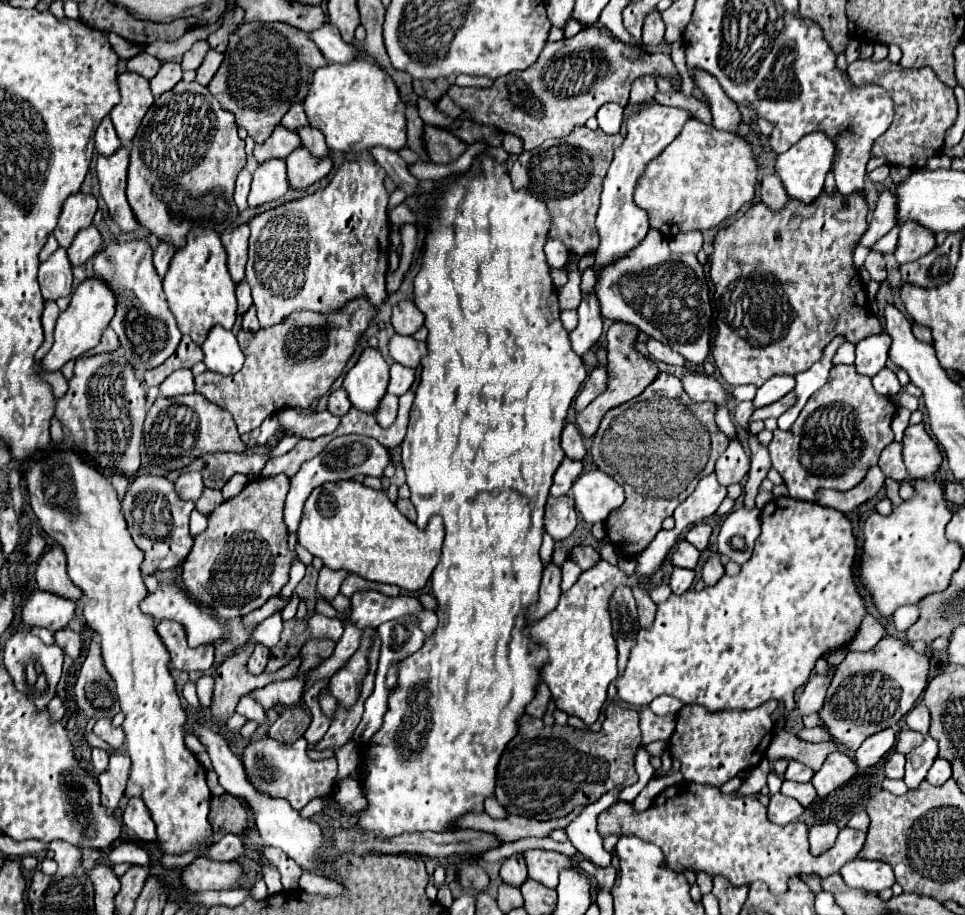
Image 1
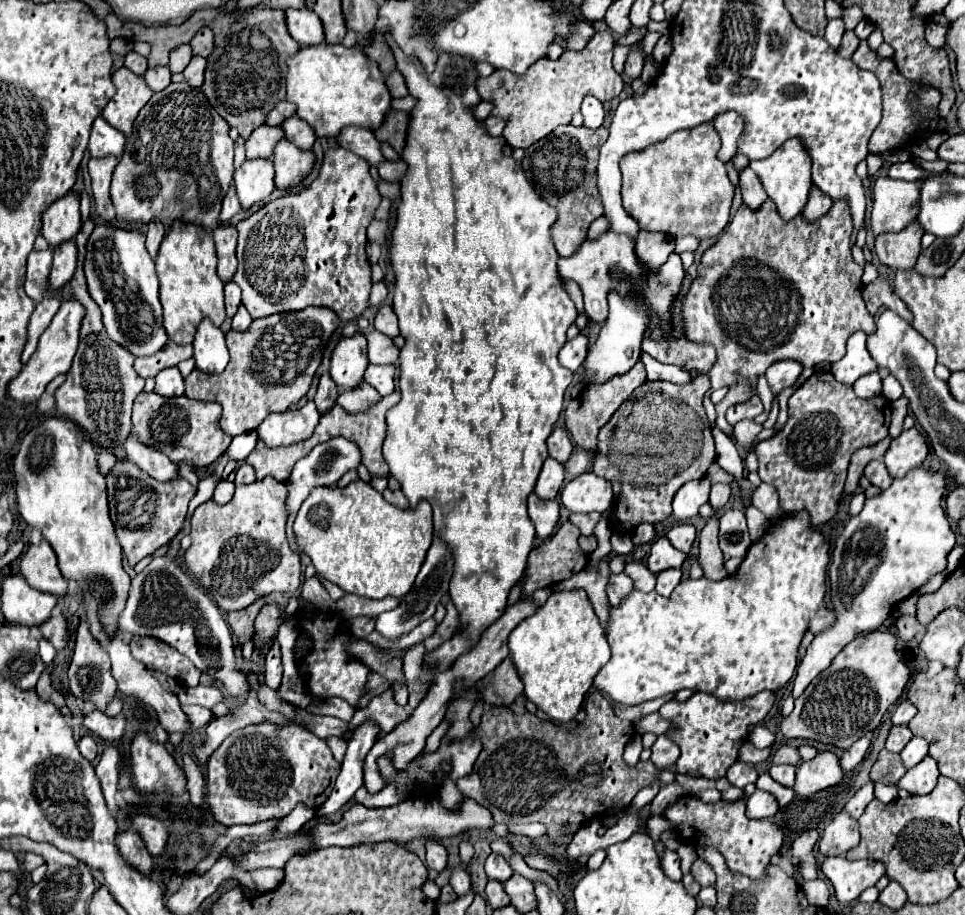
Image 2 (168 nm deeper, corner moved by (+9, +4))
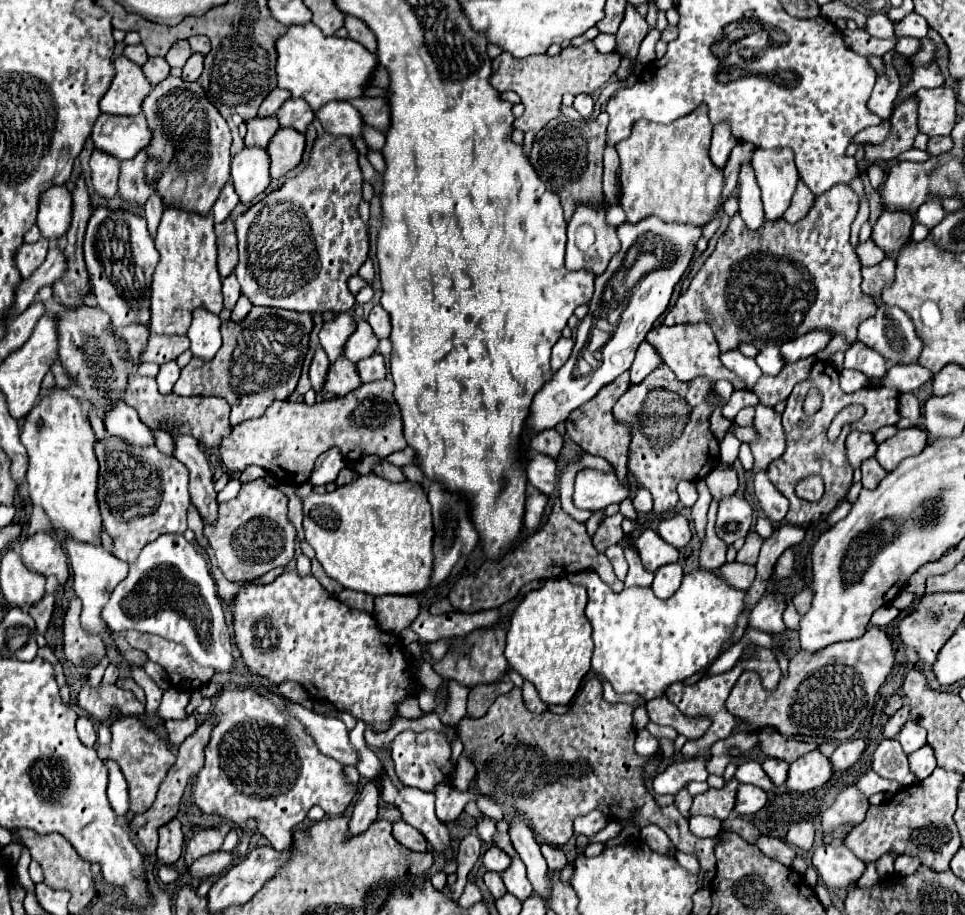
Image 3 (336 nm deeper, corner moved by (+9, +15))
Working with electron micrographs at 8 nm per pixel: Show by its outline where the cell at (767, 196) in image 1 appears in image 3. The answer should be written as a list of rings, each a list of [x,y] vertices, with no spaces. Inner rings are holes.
[[[743,164],[739,172],[739,190],[737,190],[737,200],[739,200],[739,212],[745,224],[749,224],[751,230],[759,228],[765,220],[763,214],[763,200],[761,200],[761,190],[755,180],[755,172],[751,164]]]

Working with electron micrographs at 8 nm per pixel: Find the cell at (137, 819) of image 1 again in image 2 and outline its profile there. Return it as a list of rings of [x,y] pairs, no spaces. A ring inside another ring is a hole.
[[[143,813],[131,817],[131,823],[141,833],[149,853],[153,857],[163,857],[165,855],[165,845],[167,845],[167,839],[169,839],[169,829],[159,819],[143,815]]]

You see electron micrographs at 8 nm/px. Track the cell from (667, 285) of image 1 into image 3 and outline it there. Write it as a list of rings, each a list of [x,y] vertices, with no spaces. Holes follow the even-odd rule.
[[[581,204],[579,210],[575,210],[569,228],[567,228],[567,256],[565,256],[565,266],[569,270],[589,270],[595,276],[601,276],[609,264],[609,260],[619,252],[621,244],[615,232],[615,226],[611,228],[605,222],[605,208],[589,208]]]

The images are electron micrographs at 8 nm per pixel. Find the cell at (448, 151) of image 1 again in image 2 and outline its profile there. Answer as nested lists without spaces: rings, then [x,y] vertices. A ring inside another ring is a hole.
[[[387,111],[383,127],[379,131],[373,131],[375,137],[383,143],[391,143],[395,151],[403,151],[405,147],[405,137],[407,137],[407,125],[409,125],[409,115],[403,111]]]

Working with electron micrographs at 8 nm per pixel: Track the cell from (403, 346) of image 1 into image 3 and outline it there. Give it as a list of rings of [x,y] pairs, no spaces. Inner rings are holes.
[[[359,320],[355,334],[345,344],[343,356],[349,358],[351,362],[359,362],[363,358],[373,356],[377,346],[379,346],[379,338],[371,332],[371,326],[367,324],[367,320]]]

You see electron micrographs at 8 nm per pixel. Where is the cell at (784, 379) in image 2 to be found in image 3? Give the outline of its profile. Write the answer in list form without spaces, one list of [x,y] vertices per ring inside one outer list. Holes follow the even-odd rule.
[[[807,332],[807,336],[801,336],[799,340],[791,340],[791,342],[783,344],[781,356],[783,356],[785,364],[793,364],[797,360],[817,354],[819,350],[823,350],[829,344],[829,340],[831,340],[831,336],[827,336],[827,332]]]

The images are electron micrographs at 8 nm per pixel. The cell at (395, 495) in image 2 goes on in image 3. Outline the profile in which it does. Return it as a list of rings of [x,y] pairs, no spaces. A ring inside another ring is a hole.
[[[381,462],[381,464],[377,464],[377,466],[373,468],[373,474],[381,476],[381,478],[385,478],[385,480],[391,480],[391,482],[403,482],[403,480],[405,480],[403,472],[401,472],[397,466],[393,466],[393,464],[387,464],[387,462]]]

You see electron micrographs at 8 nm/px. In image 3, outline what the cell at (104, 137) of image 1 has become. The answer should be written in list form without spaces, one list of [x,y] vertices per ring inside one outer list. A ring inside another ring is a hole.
[[[101,114],[93,126],[91,140],[97,150],[103,150],[119,160],[133,158],[139,150],[145,148],[151,132],[143,114],[137,116],[113,116]]]

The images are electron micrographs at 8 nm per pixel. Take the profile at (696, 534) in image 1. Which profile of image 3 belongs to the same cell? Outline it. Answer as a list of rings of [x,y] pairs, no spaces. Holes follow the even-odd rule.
[[[671,516],[659,524],[659,536],[675,548],[687,546],[691,540],[691,524],[685,516]]]

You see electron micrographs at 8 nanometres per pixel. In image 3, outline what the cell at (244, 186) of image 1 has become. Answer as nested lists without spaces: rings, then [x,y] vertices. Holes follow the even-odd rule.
[[[227,182],[227,184],[223,186],[223,190],[221,190],[221,196],[217,198],[217,202],[215,202],[215,206],[213,206],[215,222],[217,222],[217,224],[223,222],[223,220],[231,214],[231,210],[233,210],[237,204],[239,204],[239,196],[237,196],[233,184]]]

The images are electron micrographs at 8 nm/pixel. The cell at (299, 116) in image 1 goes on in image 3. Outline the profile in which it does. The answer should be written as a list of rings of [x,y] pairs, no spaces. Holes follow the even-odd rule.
[[[275,88],[275,90],[263,100],[263,104],[261,104],[261,108],[259,108],[259,116],[275,116],[275,112],[281,108],[281,104],[283,104],[285,100],[289,100],[289,98],[291,98],[291,92],[281,90],[281,88]]]

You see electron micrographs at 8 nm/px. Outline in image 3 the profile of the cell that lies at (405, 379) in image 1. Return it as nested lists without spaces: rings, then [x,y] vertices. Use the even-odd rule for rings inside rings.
[[[373,354],[371,358],[359,360],[357,362],[357,370],[363,382],[375,382],[375,380],[383,380],[387,374],[387,366],[385,366],[385,358],[381,354]]]

